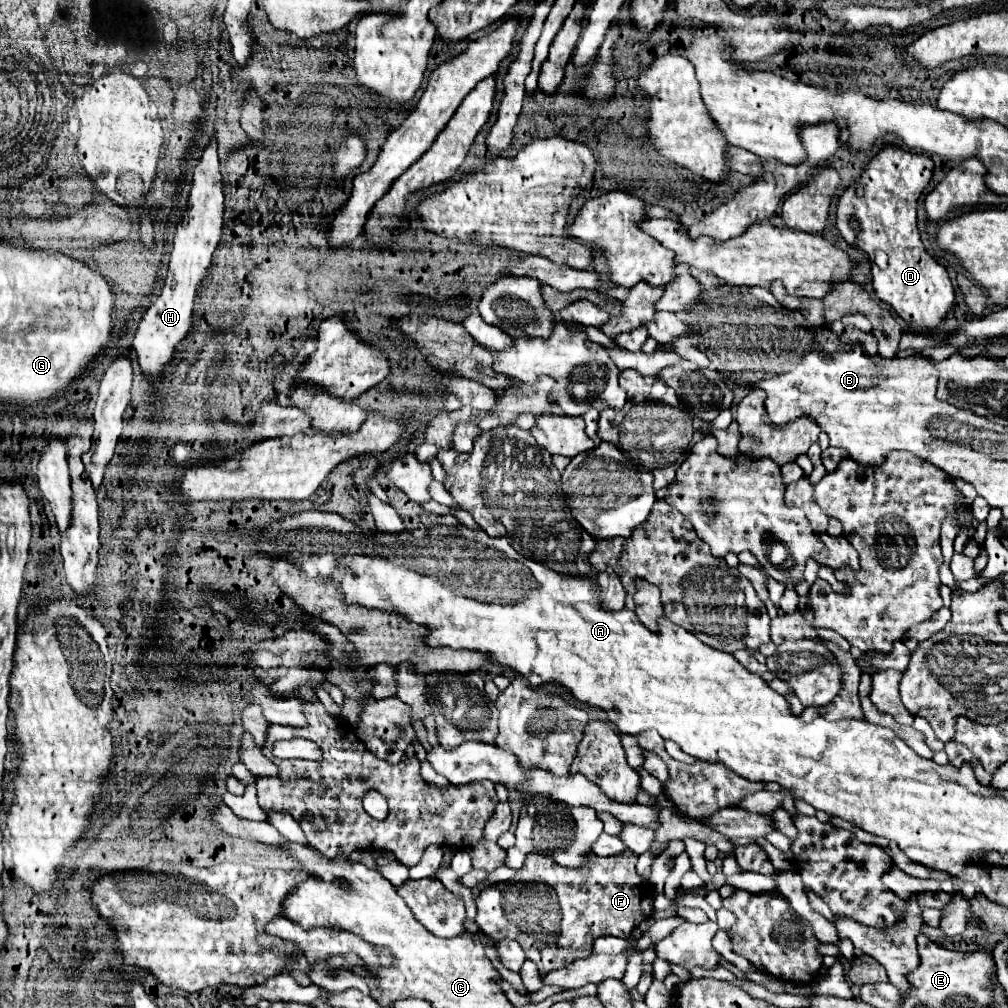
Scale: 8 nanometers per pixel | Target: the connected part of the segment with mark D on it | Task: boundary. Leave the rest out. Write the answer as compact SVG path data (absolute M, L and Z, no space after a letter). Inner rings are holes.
M885 146L877 156L873 156L861 172L861 178L857 184L843 190L837 206L837 230L839 234L851 244L853 248L863 250L869 260L873 262L875 250L883 250L887 254L887 268L881 270L879 266L871 264L871 282L873 290L877 292L881 302L887 302L905 322L915 326L927 326L935 328L939 322L947 316L947 312L955 304L955 292L953 284L949 280L949 274L943 266L939 266L923 248L923 242L917 232L917 200L923 192L923 188L929 184L933 176L933 160L929 156L917 156L913 152L905 152L895 146ZM853 222L859 222L859 228L853 228Z

